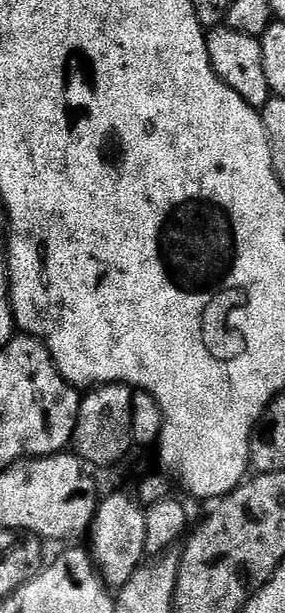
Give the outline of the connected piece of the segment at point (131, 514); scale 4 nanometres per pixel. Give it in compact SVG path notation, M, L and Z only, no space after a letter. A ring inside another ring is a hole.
M129 493L108 495L99 506L97 503L93 507L88 534L89 532L88 553L94 559L98 573L111 587L121 587L143 561L142 550L147 547L146 510L143 503Z

